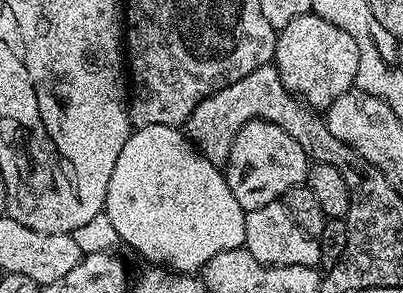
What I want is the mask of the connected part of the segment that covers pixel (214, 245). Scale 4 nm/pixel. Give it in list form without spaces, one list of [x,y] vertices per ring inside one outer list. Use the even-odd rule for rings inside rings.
[[[151,124],[150,126],[136,128],[133,131],[132,137],[126,142],[126,146],[122,146],[122,154],[118,154],[118,162],[114,162],[114,174],[110,174],[110,186],[106,190],[103,215],[110,218],[117,237],[123,243],[125,240],[134,251],[145,256],[148,262],[155,262],[165,269],[181,274],[199,273],[204,264],[210,262],[210,258],[214,258],[214,254],[222,254],[222,250],[244,247],[244,218],[246,213],[242,206],[238,206],[238,198],[234,198],[234,194],[230,190],[227,175],[217,165],[210,163],[179,127],[171,128],[161,124]]]

